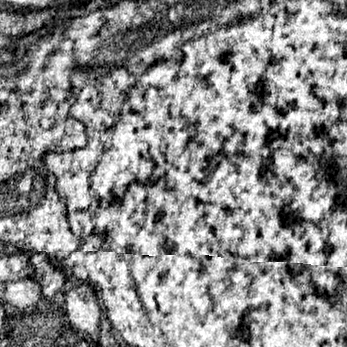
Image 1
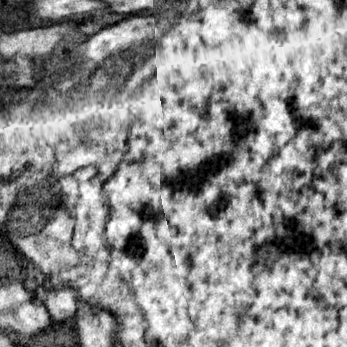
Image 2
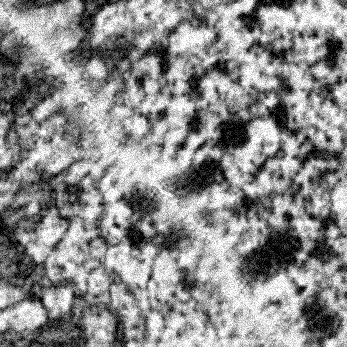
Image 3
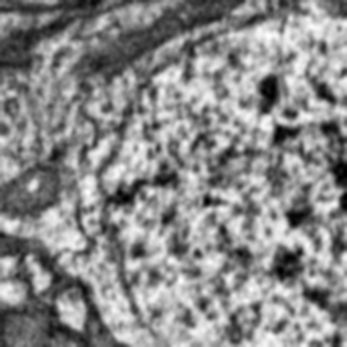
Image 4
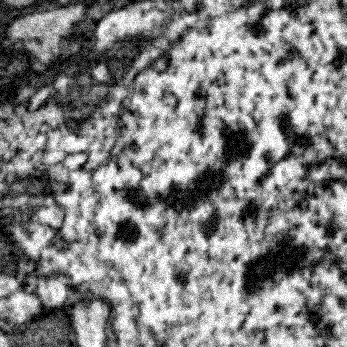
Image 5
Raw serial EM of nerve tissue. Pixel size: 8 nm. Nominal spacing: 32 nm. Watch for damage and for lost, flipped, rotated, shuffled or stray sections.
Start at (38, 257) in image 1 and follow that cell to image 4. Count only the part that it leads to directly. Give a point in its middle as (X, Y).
(41, 278)

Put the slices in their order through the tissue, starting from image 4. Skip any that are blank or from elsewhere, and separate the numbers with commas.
4, 1, 2, 5, 3

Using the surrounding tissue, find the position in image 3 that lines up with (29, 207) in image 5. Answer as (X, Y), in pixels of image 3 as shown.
(35, 214)

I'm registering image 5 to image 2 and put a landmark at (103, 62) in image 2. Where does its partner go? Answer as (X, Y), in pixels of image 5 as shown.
(110, 45)

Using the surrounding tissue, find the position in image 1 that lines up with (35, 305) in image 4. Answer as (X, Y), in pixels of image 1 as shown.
(44, 304)

